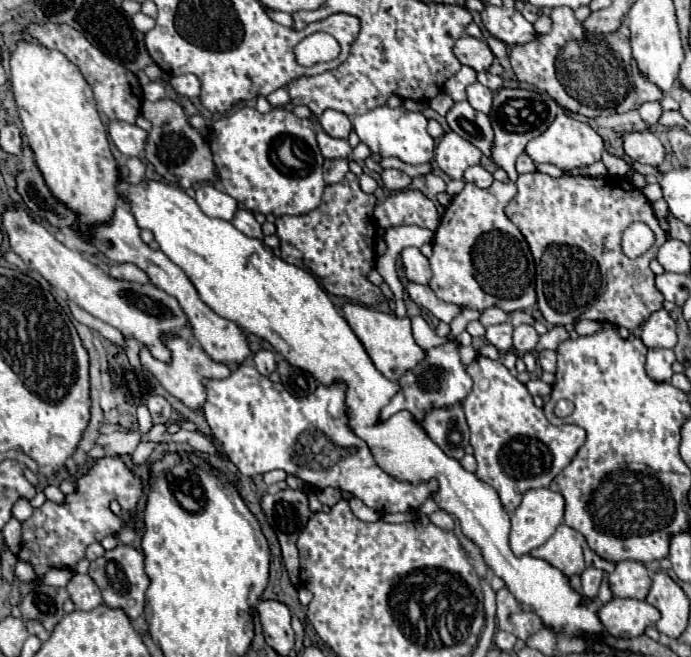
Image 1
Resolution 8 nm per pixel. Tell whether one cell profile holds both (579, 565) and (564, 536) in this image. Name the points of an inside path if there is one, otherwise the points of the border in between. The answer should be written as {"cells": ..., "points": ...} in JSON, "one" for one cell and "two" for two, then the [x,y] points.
{"cells":"one","points":[[576,550]]}

